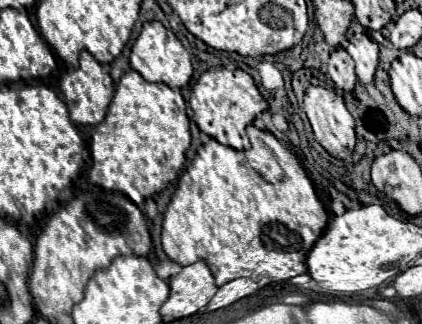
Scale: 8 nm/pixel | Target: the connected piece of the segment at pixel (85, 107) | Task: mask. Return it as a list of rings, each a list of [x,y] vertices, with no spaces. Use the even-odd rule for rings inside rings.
[[[81,52],[79,68],[69,70],[63,76],[61,92],[65,96],[65,104],[69,108],[69,114],[71,114],[71,120],[75,126],[97,126],[105,120],[107,108],[109,108],[113,92],[115,92],[115,84],[111,80],[111,76],[103,70],[103,66],[89,52]]]

